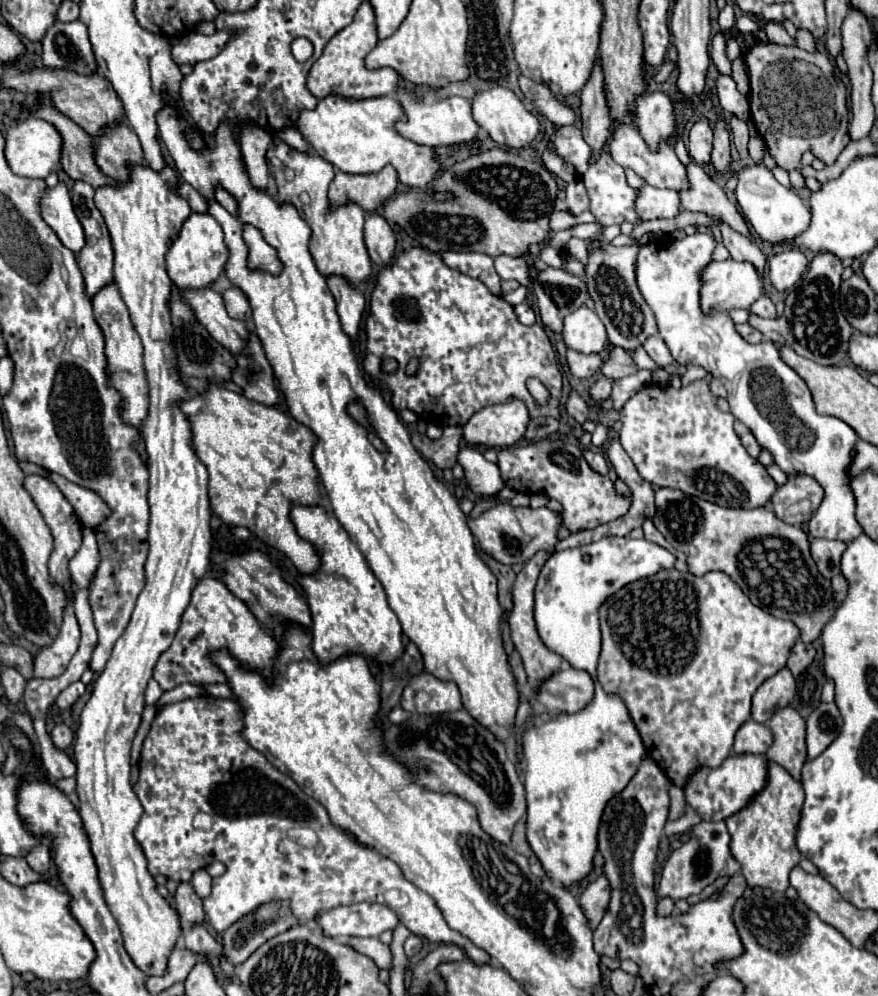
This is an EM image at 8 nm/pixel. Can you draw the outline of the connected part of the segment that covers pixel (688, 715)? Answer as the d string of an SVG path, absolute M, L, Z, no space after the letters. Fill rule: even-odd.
M676 568L660 570L614 592L600 606L600 624L604 658L600 654L598 680L608 694L622 698L650 758L662 770L666 768L664 774L680 788L686 788L690 776L702 766L718 768L730 756L738 728L752 716L752 694L764 680L786 666L800 638L794 622L770 616L754 606L742 588L724 572L708 572L698 578Z

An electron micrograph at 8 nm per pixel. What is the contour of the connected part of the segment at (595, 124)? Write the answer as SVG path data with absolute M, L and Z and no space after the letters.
M598 62L592 70L588 84L582 88L580 98L582 98L582 106L580 106L582 136L594 152L590 162L596 162L602 150L606 148L608 138L612 136L612 120L608 116L606 98L604 98L604 76L602 76L602 68Z

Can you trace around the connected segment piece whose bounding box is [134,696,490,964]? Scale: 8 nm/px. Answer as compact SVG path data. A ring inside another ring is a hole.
M198 696L180 700L174 704L166 704L158 710L152 728L144 740L142 746L142 758L140 758L140 778L134 784L134 792L138 800L144 806L144 814L140 818L140 824L134 830L134 836L138 844L142 846L148 870L152 876L166 876L176 882L188 882L194 870L206 868L210 862L220 860L226 866L226 872L220 878L214 878L212 882L212 894L204 900L204 910L214 926L214 930L220 934L230 924L234 924L238 918L242 918L246 912L252 912L258 908L258 904L270 902L270 900L286 900L290 896L292 912L298 916L298 922L304 924L308 920L314 920L314 916L322 910L354 904L354 902L384 902L384 894L388 890L400 890L408 896L406 910L396 910L400 916L400 922L416 936L422 936L430 942L444 942L444 944L458 944L464 948L466 956L472 958L476 964L484 964L490 960L490 956L476 948L470 940L460 936L458 932L450 930L444 922L440 910L436 908L434 900L420 888L416 888L412 882L408 882L400 868L392 862L382 858L372 848L364 848L356 844L350 834L336 828L326 808L306 796L290 776L278 772L258 750L250 748L246 740L242 738L242 710L234 700L214 698L214 696ZM198 812L204 812L212 816L212 832L194 828L192 816ZM292 826L310 826L318 832L318 846L316 848L302 848L296 846L292 840L288 840L286 830Z

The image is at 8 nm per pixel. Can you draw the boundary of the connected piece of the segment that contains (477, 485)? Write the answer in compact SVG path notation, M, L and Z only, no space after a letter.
M464 446L458 454L458 462L464 468L466 482L476 496L496 496L502 486L502 474L496 464L488 462L476 448Z

